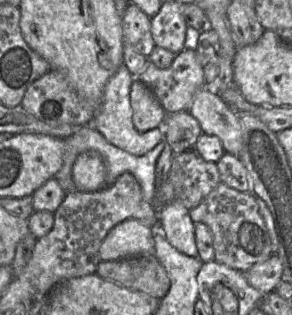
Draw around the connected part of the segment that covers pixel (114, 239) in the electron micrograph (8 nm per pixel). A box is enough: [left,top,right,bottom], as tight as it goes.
[99,219,154,261]

